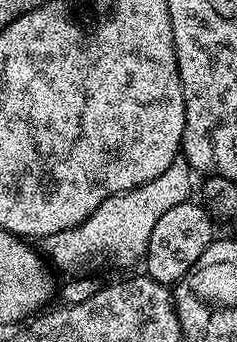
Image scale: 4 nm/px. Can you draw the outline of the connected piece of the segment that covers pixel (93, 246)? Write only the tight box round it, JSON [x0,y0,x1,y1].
[42,158,193,267]

